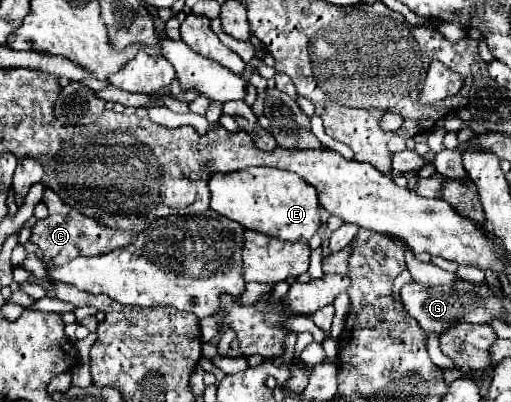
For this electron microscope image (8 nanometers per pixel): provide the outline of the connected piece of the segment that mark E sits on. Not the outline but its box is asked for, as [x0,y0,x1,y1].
[210,168,320,242]

